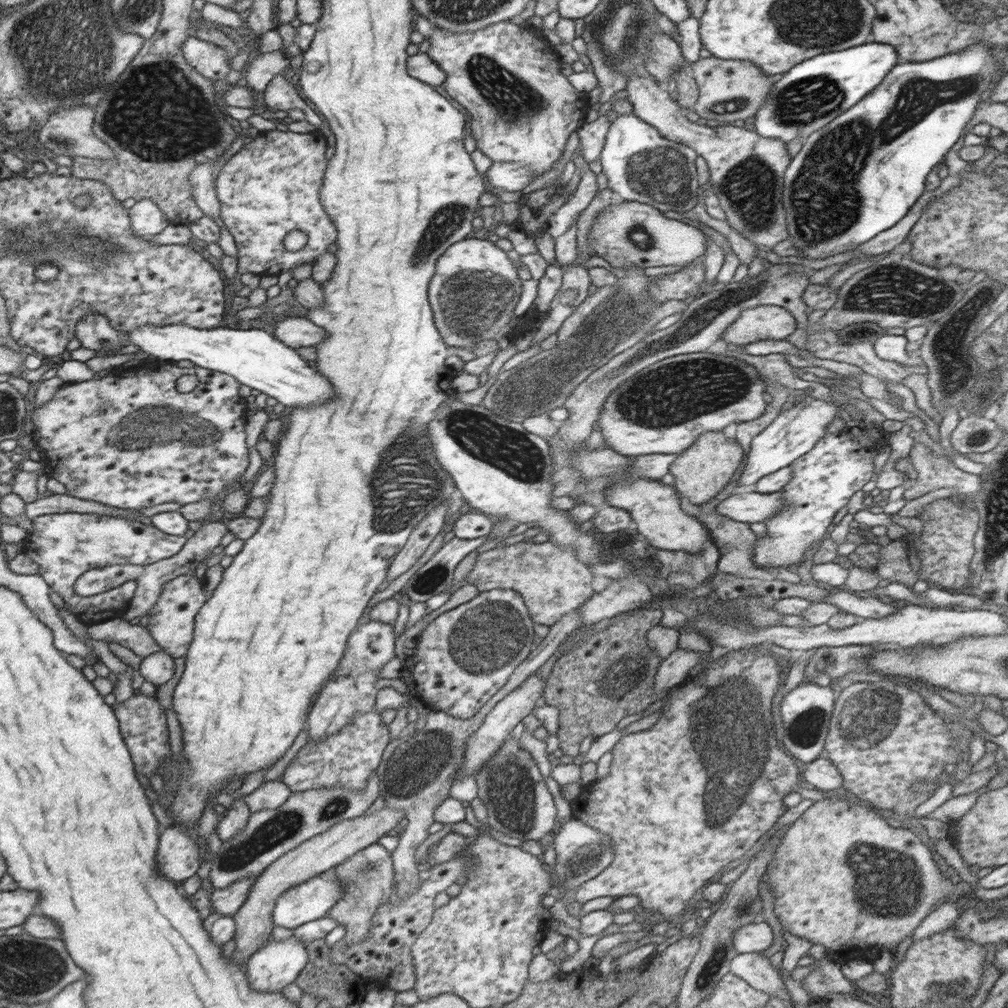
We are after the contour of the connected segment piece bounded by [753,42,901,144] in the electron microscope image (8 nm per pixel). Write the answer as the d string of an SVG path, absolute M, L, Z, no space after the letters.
M878 42L854 46L850 50L840 50L840 52L828 52L828 54L814 56L780 75L780 79L774 83L766 103L754 115L756 118L753 123L754 132L766 138L780 139L785 144L796 137L802 137L805 140L809 134L816 133L820 128L832 122L834 118L840 116L842 112L846 112L867 97L869 93L872 93L872 90L875 90L876 86L884 81L884 78L900 61L901 59L894 47Z

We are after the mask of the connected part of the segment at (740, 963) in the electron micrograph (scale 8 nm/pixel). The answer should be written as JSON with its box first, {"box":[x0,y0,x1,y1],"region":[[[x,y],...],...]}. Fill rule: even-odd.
{"box":[730,952,791,1000],"region":[[[746,952],[736,955],[731,962],[730,972],[744,979],[752,988],[769,994],[770,998],[791,1000],[783,977],[770,965],[761,952]]]}

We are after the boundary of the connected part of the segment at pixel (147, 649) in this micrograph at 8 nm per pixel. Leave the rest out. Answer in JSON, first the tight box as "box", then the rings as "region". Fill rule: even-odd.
{"box":[87,618,162,659],"region":[[[124,618],[108,619],[108,622],[89,624],[87,635],[92,640],[118,642],[144,659],[155,652],[162,652],[145,626],[132,625]]]}

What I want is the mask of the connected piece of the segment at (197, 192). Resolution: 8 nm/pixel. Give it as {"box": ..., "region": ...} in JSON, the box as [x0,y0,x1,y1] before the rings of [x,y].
{"box":[188,161,221,219],"region":[[[214,161],[198,164],[188,177],[188,184],[190,184],[191,190],[194,190],[194,197],[200,210],[203,210],[206,216],[214,219],[216,216],[221,216],[221,204],[216,195],[212,170],[214,170]]]}

